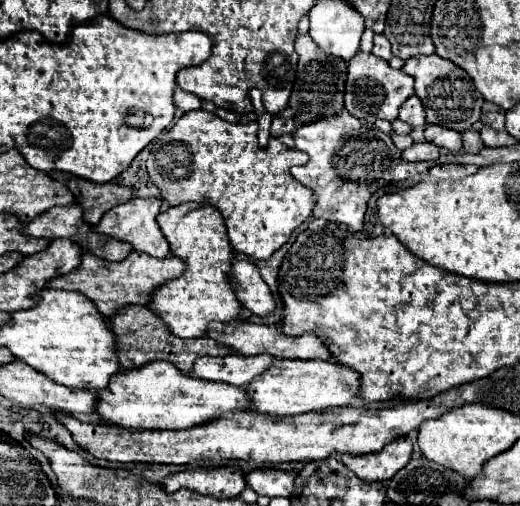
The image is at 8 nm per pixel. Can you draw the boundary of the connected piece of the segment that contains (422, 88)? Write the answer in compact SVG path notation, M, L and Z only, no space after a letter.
M438 55L428 57L412 57L402 67L410 77L414 77L414 93L420 97L426 109L426 123L428 125L442 125L454 129L458 133L468 131L478 119L482 109L482 95L476 93L470 83L466 81L466 73L456 67L452 61L442 59Z

